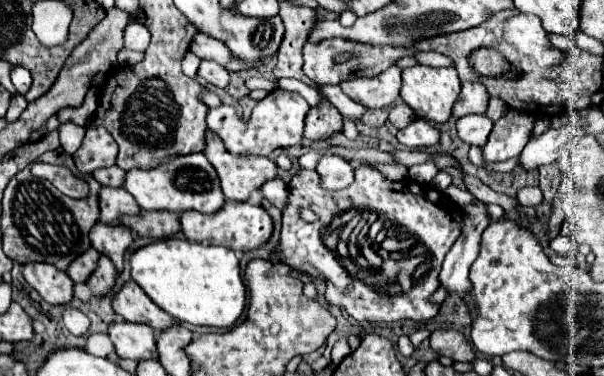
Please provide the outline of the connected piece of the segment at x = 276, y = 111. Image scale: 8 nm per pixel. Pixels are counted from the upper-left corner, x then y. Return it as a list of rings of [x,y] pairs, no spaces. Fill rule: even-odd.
[[[274,89],[270,95],[266,95],[262,101],[258,101],[248,123],[240,121],[236,111],[228,105],[208,109],[206,123],[208,123],[210,131],[214,131],[218,137],[222,137],[228,151],[242,153],[242,155],[268,157],[268,153],[276,147],[300,143],[302,129],[304,129],[304,117],[306,117],[308,109],[310,107],[302,95],[292,93],[292,91],[284,91],[284,89]]]

